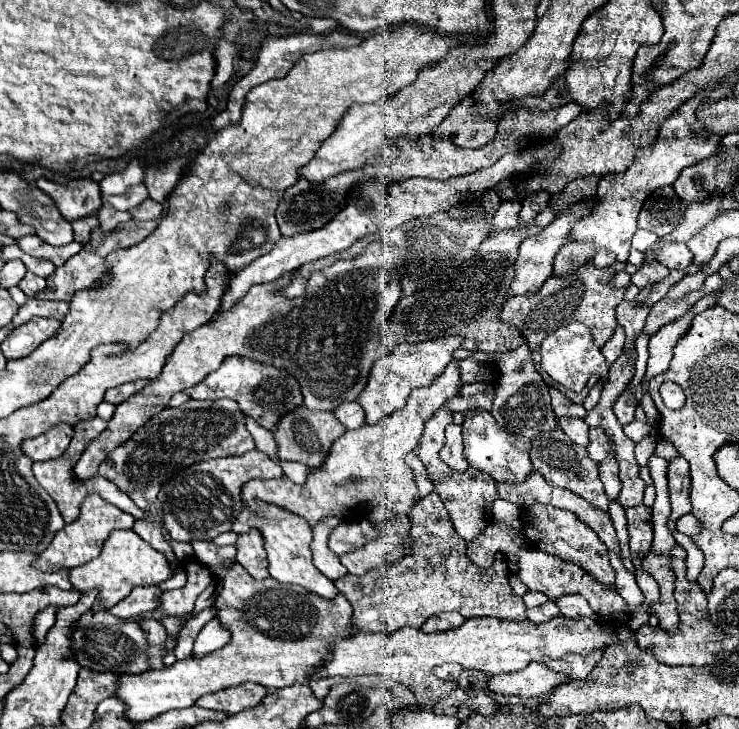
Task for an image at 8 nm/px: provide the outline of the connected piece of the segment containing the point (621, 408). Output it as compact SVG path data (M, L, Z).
M624 389L624 393L618 397L618 401L614 405L614 413L616 413L616 417L618 417L618 421L622 425L634 421L634 409L636 409L636 405L638 405L638 401L634 399L634 395L628 389Z

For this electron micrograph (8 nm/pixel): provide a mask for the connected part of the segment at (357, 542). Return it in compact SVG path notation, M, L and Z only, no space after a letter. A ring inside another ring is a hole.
M366 519L352 523L344 521L330 533L328 547L334 553L342 555L342 553L348 553L348 551L364 547L366 543L374 541L376 537L378 537L376 529Z

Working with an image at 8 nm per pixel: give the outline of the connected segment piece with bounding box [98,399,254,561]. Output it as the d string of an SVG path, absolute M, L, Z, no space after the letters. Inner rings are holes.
M216 399L216 401L188 401L176 409L166 407L162 413L154 415L146 425L142 425L124 445L114 449L100 465L98 475L116 483L140 509L148 509L150 517L146 521L136 521L134 531L154 545L160 553L174 559L170 545L164 541L160 533L162 509L156 497L156 487L164 483L168 473L188 467L200 461L216 459L216 457L232 457L242 455L254 449L254 441L246 431L244 413L240 405L232 399Z

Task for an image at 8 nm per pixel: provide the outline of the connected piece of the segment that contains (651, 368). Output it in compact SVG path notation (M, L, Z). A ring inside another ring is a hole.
M676 319L668 325L664 325L658 333L654 333L650 337L648 343L648 369L646 369L646 379L650 379L652 375L660 375L668 369L668 363L672 361L672 349L676 345L676 341L686 333L688 329L682 329L682 319Z

